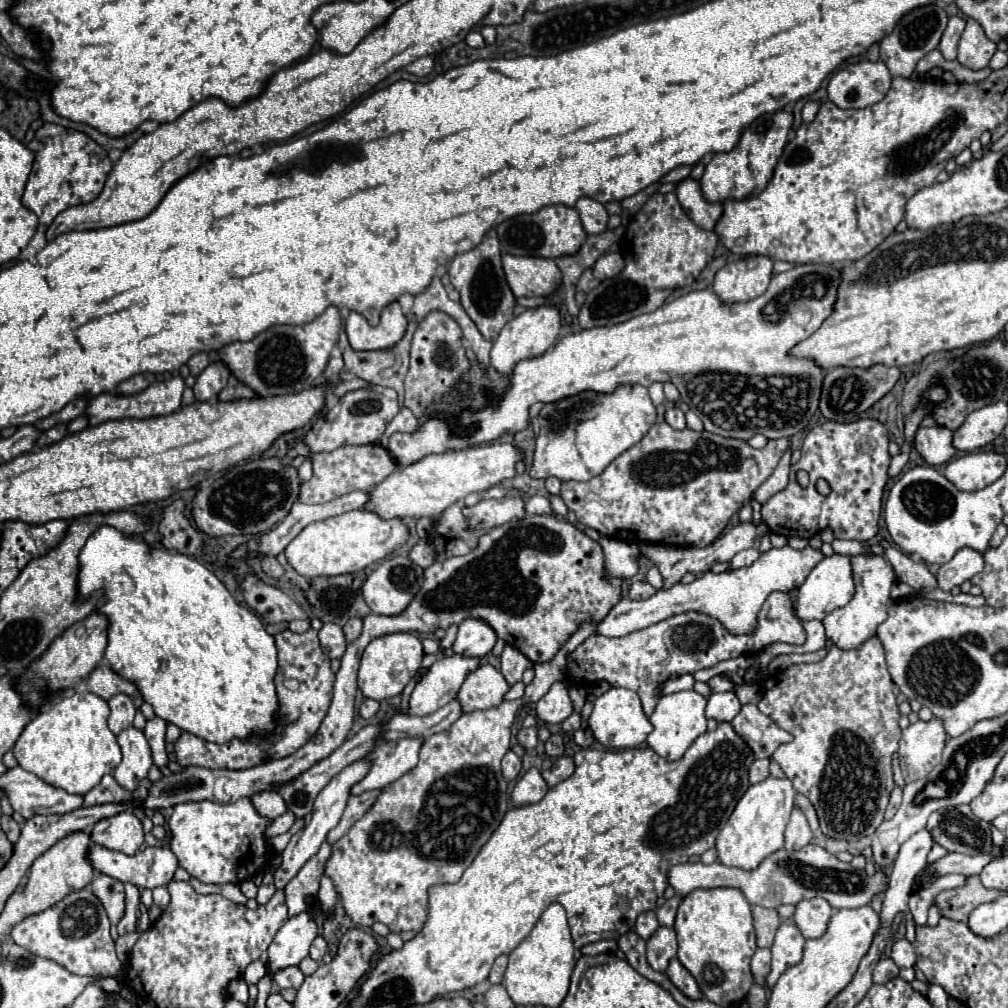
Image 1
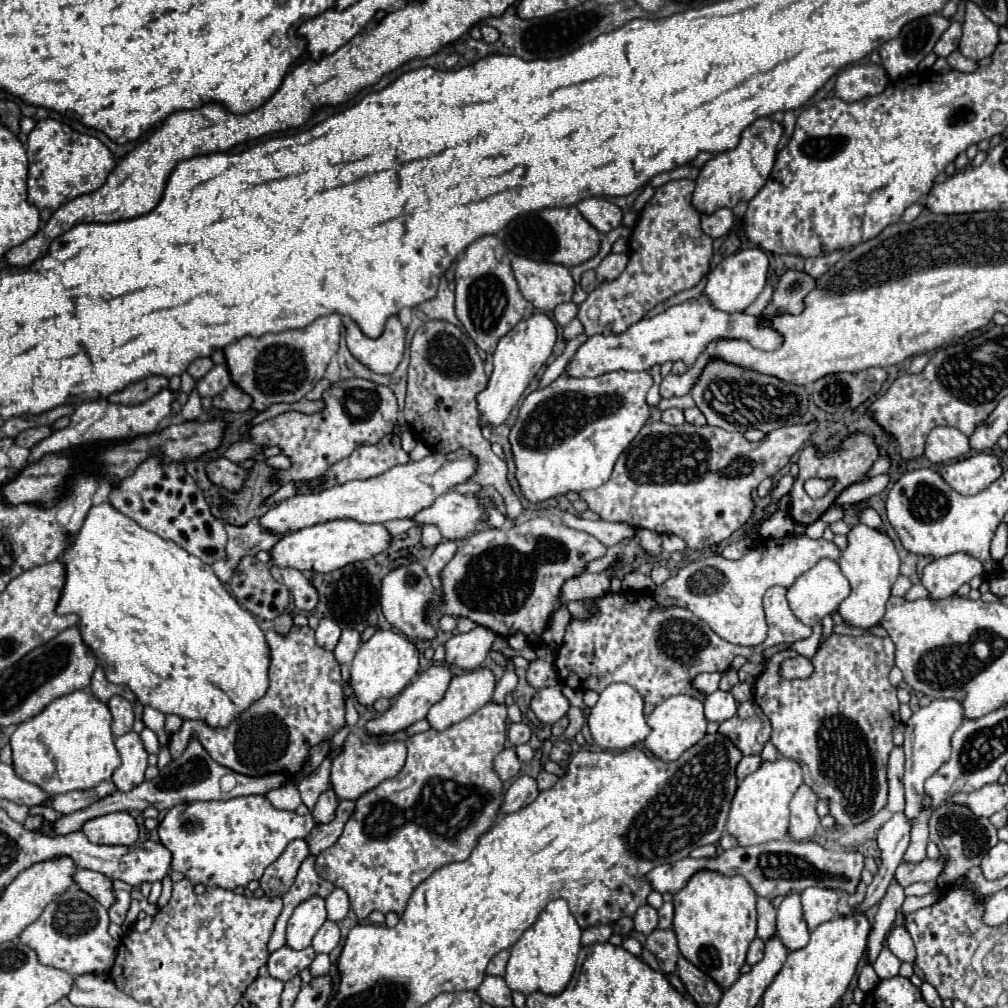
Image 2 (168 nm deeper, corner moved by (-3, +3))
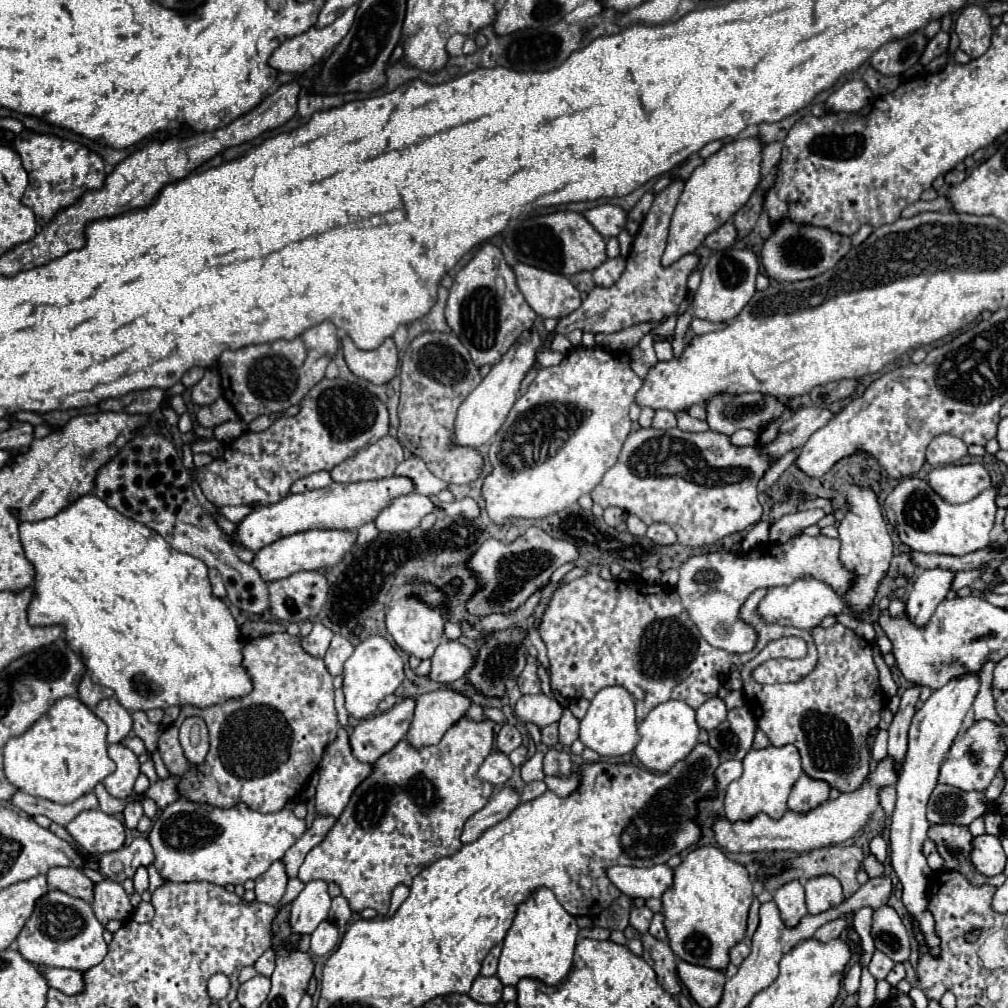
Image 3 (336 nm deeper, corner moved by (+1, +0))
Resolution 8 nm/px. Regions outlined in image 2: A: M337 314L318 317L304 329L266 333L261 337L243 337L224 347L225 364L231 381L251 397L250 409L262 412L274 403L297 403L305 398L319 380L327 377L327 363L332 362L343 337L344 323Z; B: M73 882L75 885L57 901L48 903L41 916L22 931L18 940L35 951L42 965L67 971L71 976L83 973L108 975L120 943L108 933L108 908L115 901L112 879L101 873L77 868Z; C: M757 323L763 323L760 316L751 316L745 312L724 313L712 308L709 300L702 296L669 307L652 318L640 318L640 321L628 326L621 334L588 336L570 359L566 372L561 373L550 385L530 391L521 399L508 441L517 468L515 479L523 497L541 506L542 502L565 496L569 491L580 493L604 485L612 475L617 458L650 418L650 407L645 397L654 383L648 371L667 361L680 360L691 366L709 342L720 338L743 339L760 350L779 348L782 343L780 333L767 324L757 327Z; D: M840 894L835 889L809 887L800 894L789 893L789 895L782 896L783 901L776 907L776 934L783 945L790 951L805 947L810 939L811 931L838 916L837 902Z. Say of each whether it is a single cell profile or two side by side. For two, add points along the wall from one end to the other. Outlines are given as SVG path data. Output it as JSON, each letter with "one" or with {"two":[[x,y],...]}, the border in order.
{"A":"one","B":{"two":[[75,886],[90,894],[107,908]]},"C":{"two":[[565,372],[570,376],[596,376],[618,368],[624,370],[645,370],[647,372]]},"D":{"two":[[800,894],[804,921],[810,931]]}}

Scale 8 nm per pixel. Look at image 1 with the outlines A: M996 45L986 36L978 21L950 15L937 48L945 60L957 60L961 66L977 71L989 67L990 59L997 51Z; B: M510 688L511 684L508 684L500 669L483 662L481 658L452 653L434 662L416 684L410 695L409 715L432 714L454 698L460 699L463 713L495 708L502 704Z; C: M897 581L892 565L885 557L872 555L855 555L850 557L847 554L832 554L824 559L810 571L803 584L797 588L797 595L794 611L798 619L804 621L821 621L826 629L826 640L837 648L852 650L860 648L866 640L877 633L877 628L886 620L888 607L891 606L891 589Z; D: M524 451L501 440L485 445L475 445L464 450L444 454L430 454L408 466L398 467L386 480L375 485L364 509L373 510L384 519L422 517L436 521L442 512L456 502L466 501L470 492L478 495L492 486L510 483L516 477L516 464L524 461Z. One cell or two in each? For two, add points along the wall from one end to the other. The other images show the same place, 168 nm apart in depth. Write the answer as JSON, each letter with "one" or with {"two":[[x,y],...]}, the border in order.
{"A":{"two":[[966,18],[963,31],[957,43],[957,59]]},"B":{"two":[[482,661],[460,685],[456,693],[457,697]]},"C":{"two":[[851,557],[850,562],[854,583],[853,595],[844,605],[833,609],[821,621]]},"D":"one"}

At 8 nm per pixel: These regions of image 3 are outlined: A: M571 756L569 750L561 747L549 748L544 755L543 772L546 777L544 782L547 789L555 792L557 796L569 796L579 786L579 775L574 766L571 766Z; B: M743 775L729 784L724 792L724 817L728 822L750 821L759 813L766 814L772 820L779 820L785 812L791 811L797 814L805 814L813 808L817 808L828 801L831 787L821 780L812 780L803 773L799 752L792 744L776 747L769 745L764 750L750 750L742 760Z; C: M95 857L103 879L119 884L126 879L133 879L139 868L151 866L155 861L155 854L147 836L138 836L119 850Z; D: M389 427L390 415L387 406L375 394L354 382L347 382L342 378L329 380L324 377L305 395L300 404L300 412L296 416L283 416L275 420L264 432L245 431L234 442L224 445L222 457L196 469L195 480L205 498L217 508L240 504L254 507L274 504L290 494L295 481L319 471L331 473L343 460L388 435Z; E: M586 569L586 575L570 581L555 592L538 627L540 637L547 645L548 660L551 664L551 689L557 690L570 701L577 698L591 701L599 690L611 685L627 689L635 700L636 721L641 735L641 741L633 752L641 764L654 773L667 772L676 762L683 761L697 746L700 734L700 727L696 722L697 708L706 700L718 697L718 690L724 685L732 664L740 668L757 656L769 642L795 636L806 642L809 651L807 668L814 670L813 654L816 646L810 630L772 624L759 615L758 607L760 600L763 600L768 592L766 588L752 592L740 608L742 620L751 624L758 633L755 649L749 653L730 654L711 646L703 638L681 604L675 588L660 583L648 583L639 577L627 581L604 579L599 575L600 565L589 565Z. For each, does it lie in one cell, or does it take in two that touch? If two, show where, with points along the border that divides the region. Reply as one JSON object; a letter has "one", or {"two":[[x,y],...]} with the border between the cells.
{"A":{"two":[[573,768],[568,775],[546,775]]},"B":{"two":[[803,773],[794,782],[788,793],[786,799],[786,808],[788,810]]},"C":"one","D":"one","E":{"two":[[695,711],[680,699],[669,699],[656,705],[638,723]]}}

